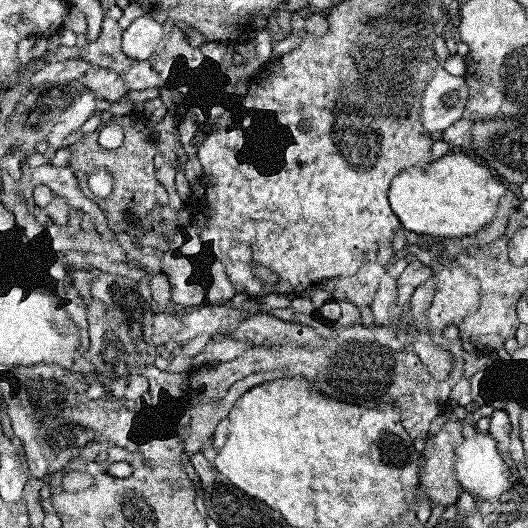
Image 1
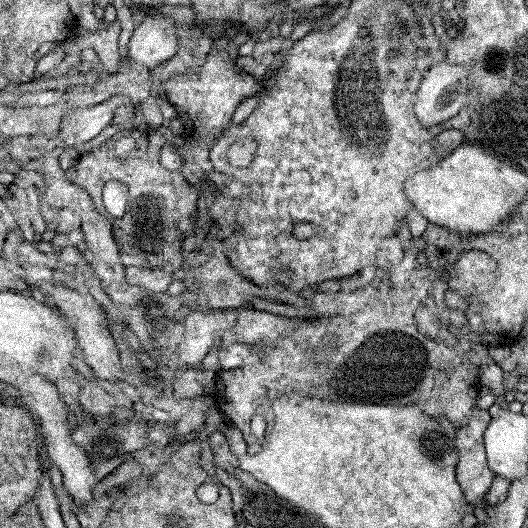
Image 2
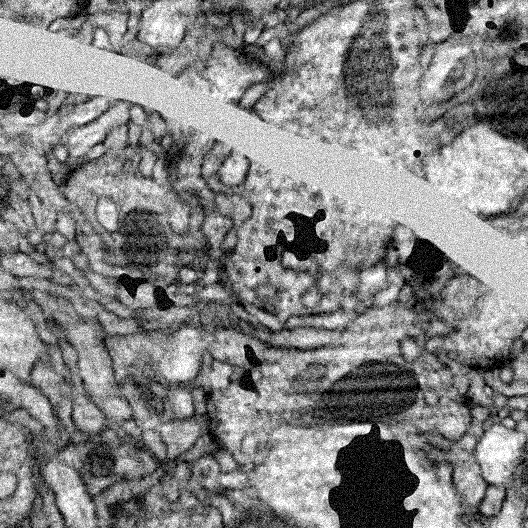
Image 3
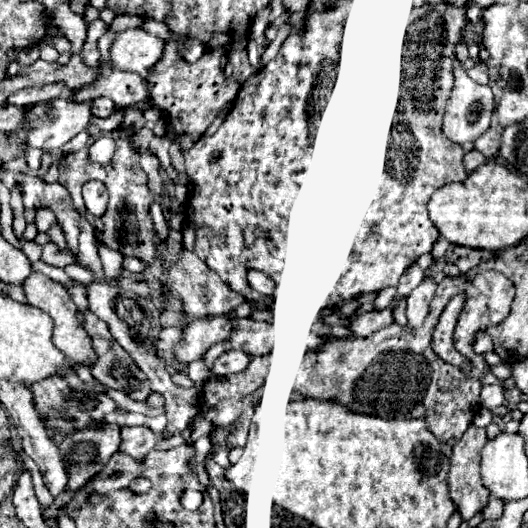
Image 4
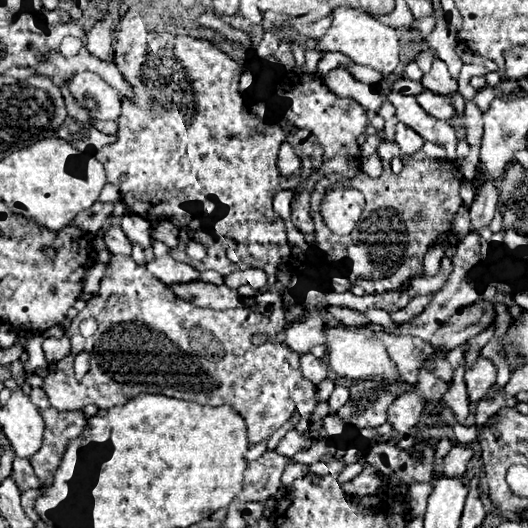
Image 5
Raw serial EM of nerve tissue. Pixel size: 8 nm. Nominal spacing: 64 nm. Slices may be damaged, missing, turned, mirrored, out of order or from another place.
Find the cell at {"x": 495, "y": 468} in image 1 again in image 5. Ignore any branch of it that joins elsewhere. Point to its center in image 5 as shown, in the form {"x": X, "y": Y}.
{"x": 20, "y": 421}

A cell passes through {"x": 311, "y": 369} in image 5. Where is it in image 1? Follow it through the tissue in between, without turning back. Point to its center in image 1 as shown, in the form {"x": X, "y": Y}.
{"x": 227, "y": 350}

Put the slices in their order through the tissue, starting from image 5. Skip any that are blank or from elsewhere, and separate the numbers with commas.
5, 3, 2, 4, 1

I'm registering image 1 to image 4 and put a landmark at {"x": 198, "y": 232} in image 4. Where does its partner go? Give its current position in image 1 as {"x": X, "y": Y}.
{"x": 209, "y": 224}

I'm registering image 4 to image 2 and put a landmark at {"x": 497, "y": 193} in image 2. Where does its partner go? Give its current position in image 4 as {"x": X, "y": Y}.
{"x": 519, "y": 216}

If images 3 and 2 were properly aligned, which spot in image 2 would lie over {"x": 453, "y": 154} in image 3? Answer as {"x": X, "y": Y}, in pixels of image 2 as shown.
{"x": 443, "y": 175}

